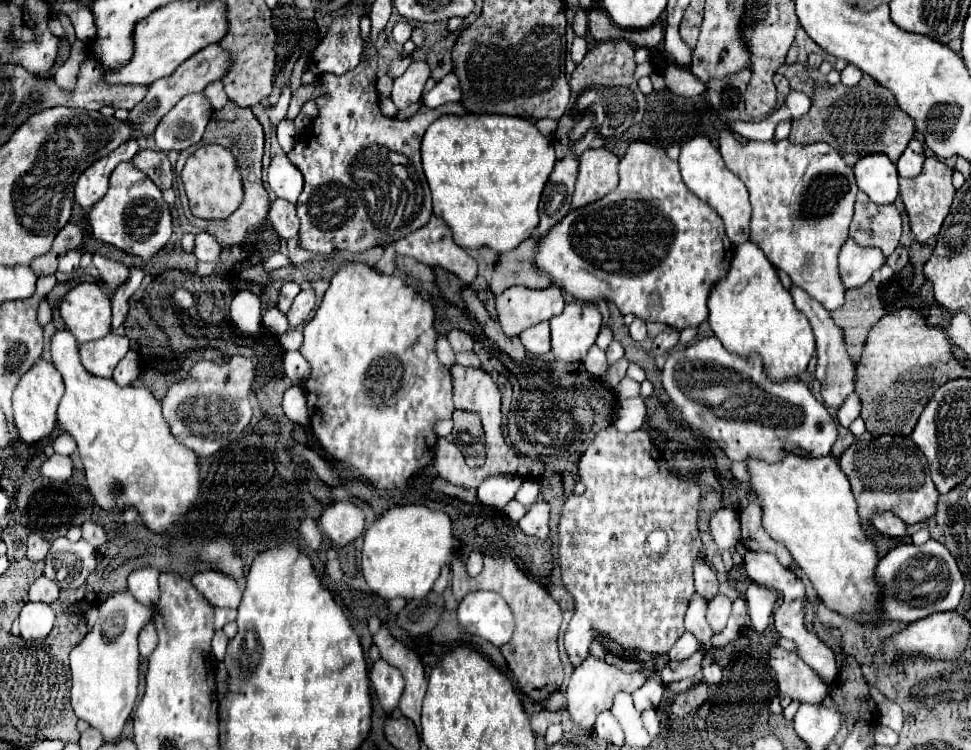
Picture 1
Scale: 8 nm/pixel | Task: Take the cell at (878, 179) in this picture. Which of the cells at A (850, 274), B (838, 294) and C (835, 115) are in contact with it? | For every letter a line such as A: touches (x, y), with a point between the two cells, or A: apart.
A: apart
B: touches (855, 178)
C: touches (876, 153)

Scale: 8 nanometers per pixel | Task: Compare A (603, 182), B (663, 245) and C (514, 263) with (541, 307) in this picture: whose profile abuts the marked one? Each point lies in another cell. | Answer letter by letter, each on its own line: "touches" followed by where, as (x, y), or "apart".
A: apart
B: touches (558, 287)
C: touches (523, 285)

